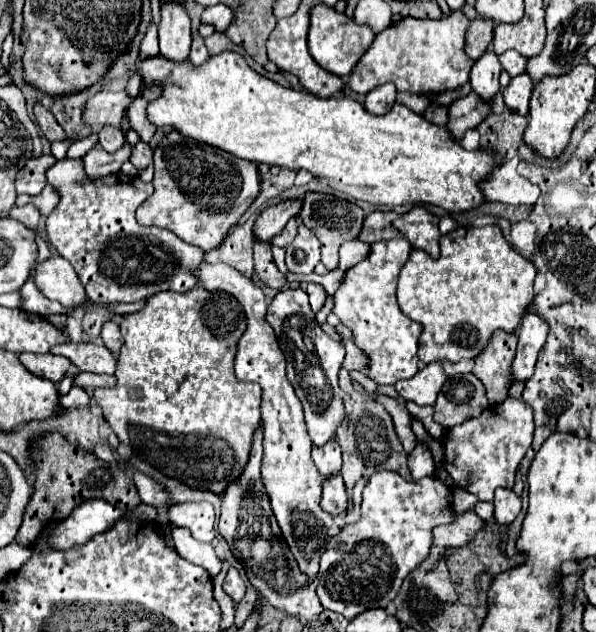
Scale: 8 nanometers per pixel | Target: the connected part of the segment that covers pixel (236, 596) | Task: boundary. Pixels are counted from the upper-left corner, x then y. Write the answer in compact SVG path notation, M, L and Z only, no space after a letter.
M229 567L225 583L223 583L223 589L225 589L225 593L229 597L233 597L235 603L239 603L243 599L243 595L245 595L245 583L243 583L243 579L241 579L241 575L239 575L239 571L235 567Z

